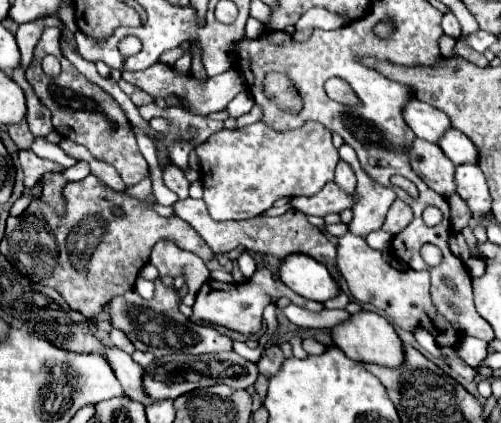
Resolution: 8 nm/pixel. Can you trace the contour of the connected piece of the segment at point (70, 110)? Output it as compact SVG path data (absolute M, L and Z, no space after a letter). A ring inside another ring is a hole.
M57 28L43 30L43 34L35 46L33 62L27 68L27 82L33 86L39 102L51 110L53 128L61 136L65 136L77 144L87 146L89 152L97 160L111 164L119 172L119 176L123 178L125 184L137 184L139 180L143 180L149 174L149 166L147 166L143 154L139 152L139 146L137 146L137 140L129 128L127 116L123 114L119 104L105 90L101 90L97 84L89 82L83 74L79 74L79 70L61 54ZM47 54L57 56L63 66L61 74L55 78L49 78L41 70L41 60Z

